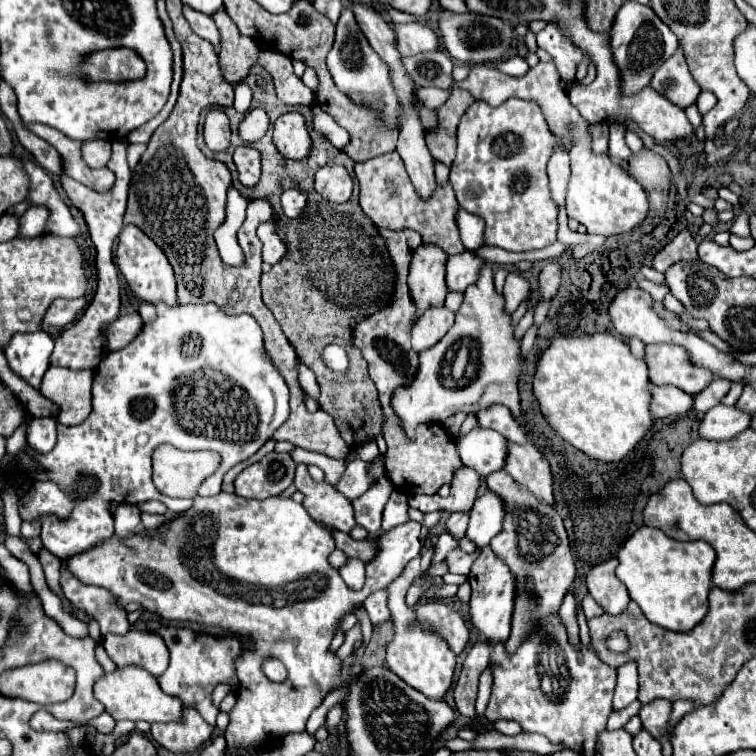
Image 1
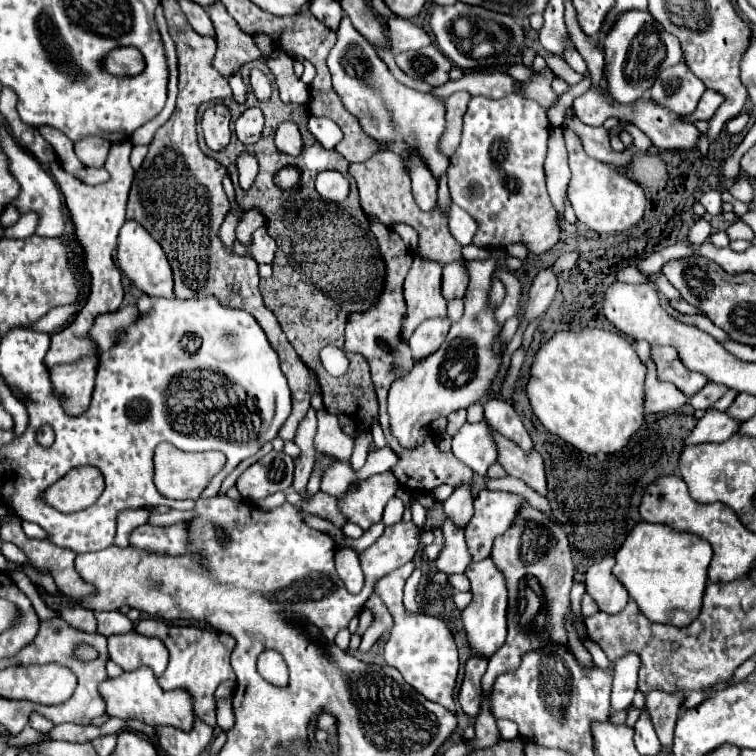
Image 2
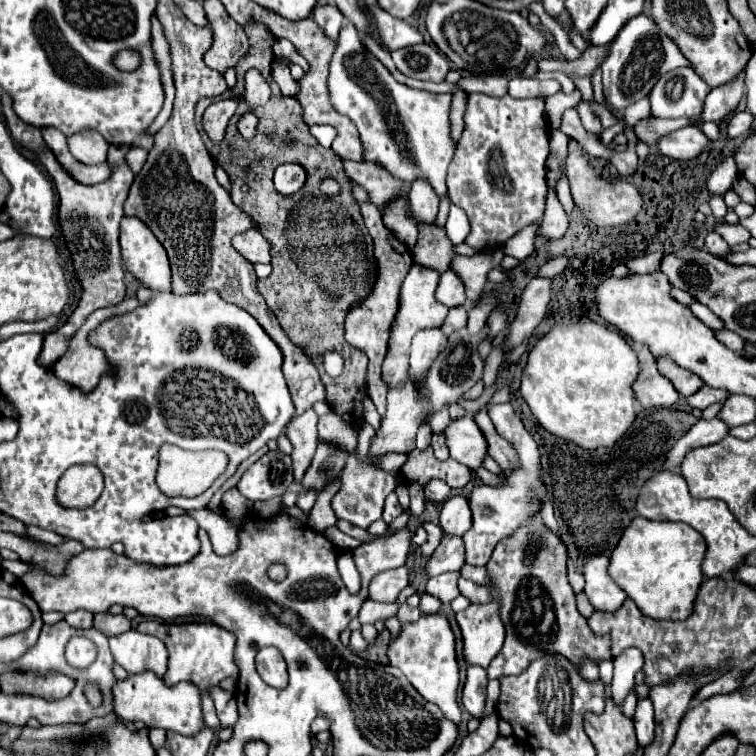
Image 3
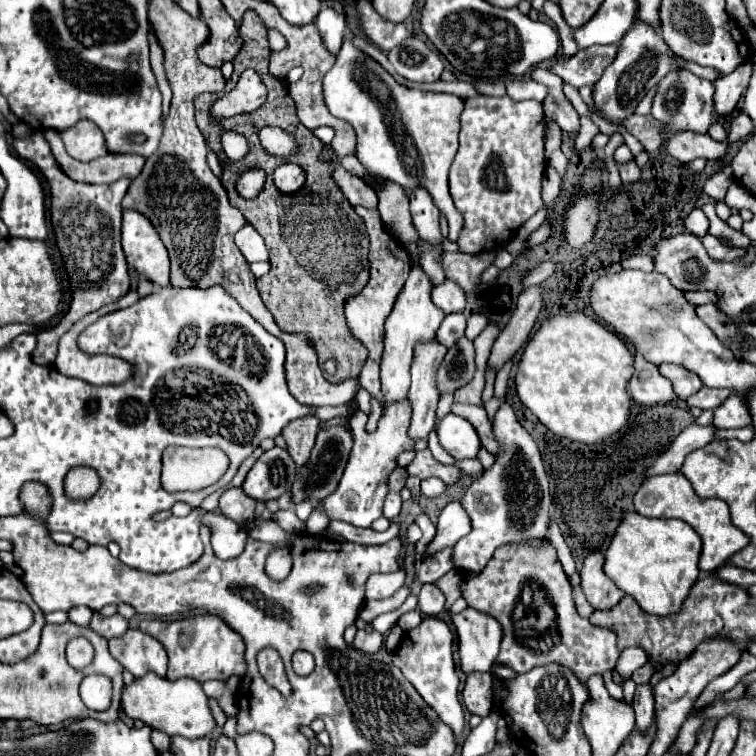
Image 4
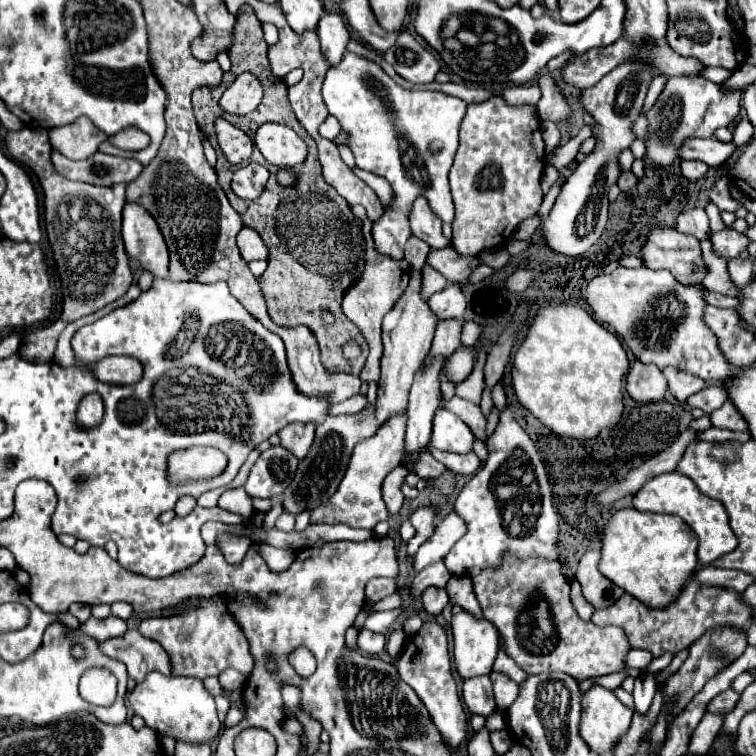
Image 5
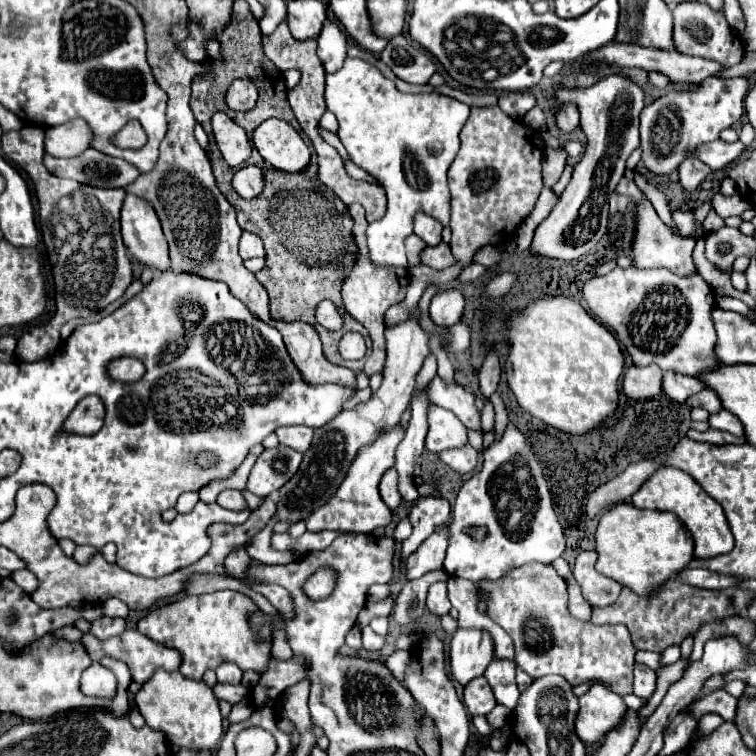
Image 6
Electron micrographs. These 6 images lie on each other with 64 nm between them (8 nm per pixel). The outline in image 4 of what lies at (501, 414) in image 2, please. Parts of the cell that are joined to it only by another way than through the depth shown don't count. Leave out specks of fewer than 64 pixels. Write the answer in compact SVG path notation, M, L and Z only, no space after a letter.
M502 404L498 408L494 416L494 434L502 442L502 454L498 456L498 462L494 462L490 470L472 482L460 500L472 520L472 530L454 546L454 562L460 572L480 572L492 558L494 550L502 544L548 536L552 504L548 476L536 442L522 428L510 404Z

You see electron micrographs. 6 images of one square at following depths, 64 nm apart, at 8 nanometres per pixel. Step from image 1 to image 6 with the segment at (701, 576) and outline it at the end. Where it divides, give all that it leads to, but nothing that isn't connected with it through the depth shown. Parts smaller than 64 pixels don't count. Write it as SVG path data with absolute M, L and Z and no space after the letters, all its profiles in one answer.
M618 504L600 518L600 524L596 530L596 552L598 552L596 570L600 574L634 590L634 594L648 596L648 594L654 594L658 586L664 586L670 578L676 578L694 560L694 540L676 514L654 512L654 510L650 512L630 504Z

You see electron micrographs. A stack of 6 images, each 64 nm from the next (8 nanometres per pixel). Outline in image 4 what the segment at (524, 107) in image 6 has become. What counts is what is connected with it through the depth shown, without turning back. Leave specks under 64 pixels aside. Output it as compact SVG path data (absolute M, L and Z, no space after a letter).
M522 78L522 80L514 80L508 86L508 96L512 100L538 100L542 102L548 96L548 86L542 86L540 82L534 82L530 78Z

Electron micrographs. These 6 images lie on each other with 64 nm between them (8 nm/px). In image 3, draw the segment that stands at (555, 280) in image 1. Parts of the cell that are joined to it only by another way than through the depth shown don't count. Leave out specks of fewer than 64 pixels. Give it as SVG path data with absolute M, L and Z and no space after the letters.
M532 278L522 294L522 302L518 306L516 318L510 324L510 336L506 348L518 346L526 336L534 332L534 328L542 322L546 314L546 306L550 302L550 278Z

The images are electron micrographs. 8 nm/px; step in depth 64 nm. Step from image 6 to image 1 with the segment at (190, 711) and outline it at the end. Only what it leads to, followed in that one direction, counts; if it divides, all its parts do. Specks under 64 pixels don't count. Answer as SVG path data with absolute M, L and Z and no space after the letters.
M124 666L114 672L106 672L94 684L94 696L104 704L106 712L114 720L146 720L146 722L170 722L180 720L182 702L160 690L156 678L140 666Z

